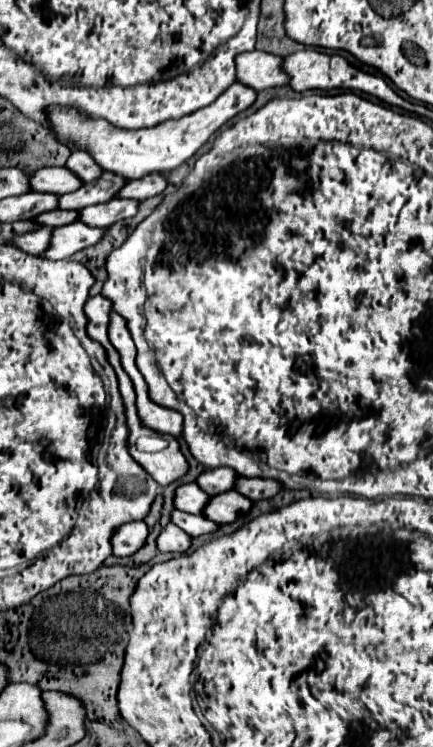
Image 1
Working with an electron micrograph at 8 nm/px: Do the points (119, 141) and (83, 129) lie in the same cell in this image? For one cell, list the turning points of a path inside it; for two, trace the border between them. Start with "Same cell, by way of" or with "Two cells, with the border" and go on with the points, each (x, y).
Same cell, by way of (100, 140)

